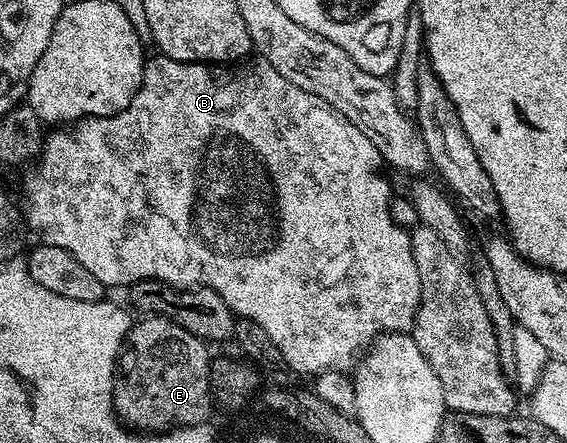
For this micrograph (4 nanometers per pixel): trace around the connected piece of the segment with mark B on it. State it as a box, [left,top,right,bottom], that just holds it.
[24,57,420,374]

